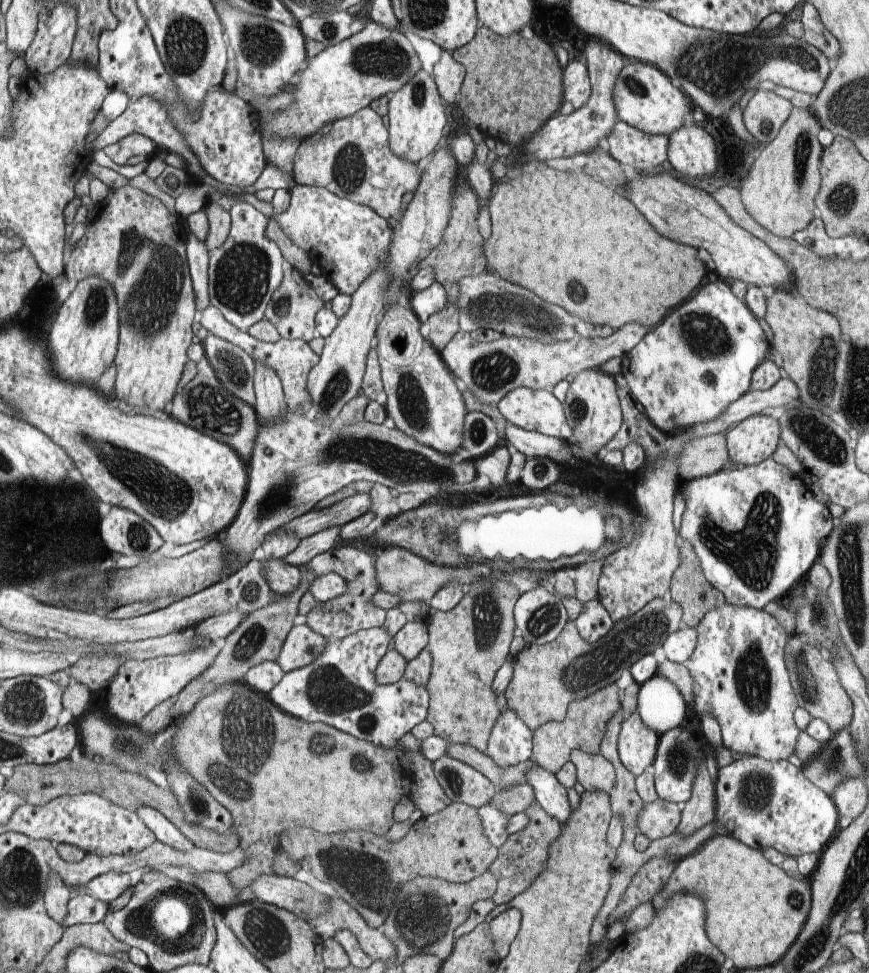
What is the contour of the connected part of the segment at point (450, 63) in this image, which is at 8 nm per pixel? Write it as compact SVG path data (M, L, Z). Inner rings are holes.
M444 51L440 60L434 65L432 75L441 97L446 102L456 103L457 94L461 91L465 74L466 67L452 56L452 52Z

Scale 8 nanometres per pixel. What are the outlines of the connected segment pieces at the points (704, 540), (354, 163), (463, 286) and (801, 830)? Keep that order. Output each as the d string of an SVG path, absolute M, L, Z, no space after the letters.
M772 457L763 460L760 464L741 468L737 467L736 470L722 469L705 477L680 482L678 493L682 493L685 496L685 503L687 504L682 515L681 526L678 528L680 540L686 539L692 543L708 582L722 592L726 602L739 607L752 607L758 610L764 610L769 602L778 602L784 594L789 594L792 584L804 582L811 566L818 562L822 544L834 528L832 526L833 517L830 515L829 508L813 495L811 487L806 486L798 473L794 473L787 467L776 463Z
M364 107L352 116L335 120L322 130L301 142L293 164L294 182L298 185L324 187L336 196L366 205L382 218L397 218L401 214L402 196L417 189L421 174L416 170L418 163L402 160L390 150L389 130L381 121L381 116L373 109Z
M487 270L473 277L459 280L459 326L462 331L472 332L478 328L497 330L509 337L526 337L544 344L570 340L576 336L575 324L582 319L572 316L560 305L541 299L531 290L515 285L500 275Z
M743 755L742 758L738 760L733 760L730 764L726 766L719 767L717 770L717 779L715 780L715 803L716 803L716 822L725 828L725 831L734 837L734 840L742 841L742 844L748 845L750 848L764 850L766 847L778 850L785 857L798 858L803 854L816 854L822 852L825 846L834 838L835 834L839 830L838 819L840 814L834 801L830 796L828 796L819 786L816 786L811 780L808 780L806 776L803 775L801 769L796 767L789 761L769 761L763 759L762 757L757 757L756 755Z

